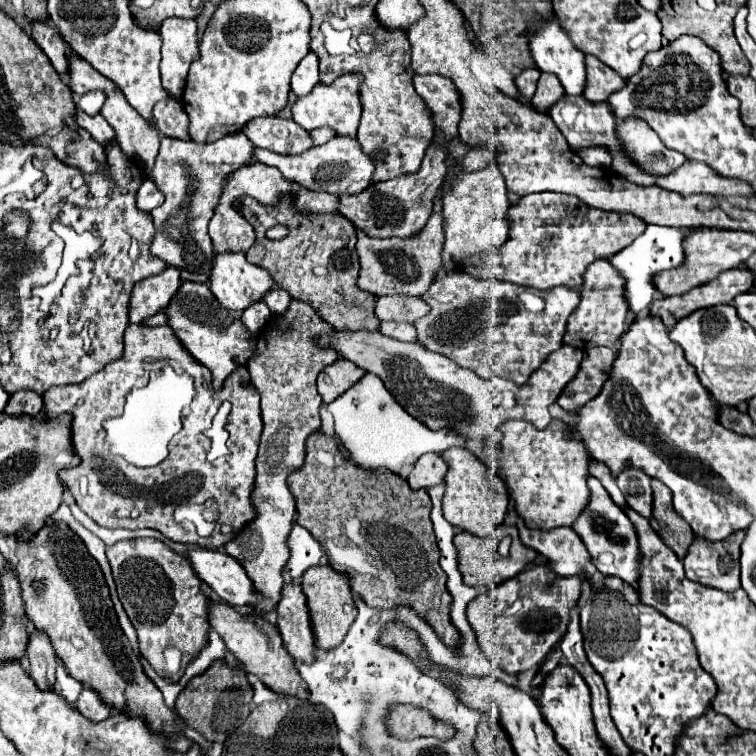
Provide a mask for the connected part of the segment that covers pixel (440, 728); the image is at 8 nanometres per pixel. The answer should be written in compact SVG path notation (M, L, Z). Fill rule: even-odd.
M392 705L386 717L386 729L390 735L400 739L436 737L444 741L456 735L456 729L452 725L432 719L428 711L412 705Z

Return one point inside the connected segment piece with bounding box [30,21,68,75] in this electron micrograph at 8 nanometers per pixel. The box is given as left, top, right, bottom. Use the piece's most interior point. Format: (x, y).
(47, 39)

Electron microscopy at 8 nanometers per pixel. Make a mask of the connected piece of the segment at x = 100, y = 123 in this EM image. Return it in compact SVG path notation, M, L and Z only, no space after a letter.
M76 109L76 125L86 129L100 145L108 145L114 141L114 129L106 123L106 119L100 113L90 117L82 109Z

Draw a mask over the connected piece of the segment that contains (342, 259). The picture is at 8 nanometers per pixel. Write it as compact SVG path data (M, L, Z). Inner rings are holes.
M240 197L240 199L234 201L234 209L238 209L240 215L256 231L256 243L246 251L246 259L250 263L270 271L276 285L286 289L292 295L292 299L310 303L316 309L316 313L320 313L322 319L326 323L330 323L334 329L350 329L350 331L360 331L360 329L374 331L374 329L378 329L380 321L374 315L374 295L370 295L366 291L360 291L356 287L356 277L358 277L358 271L360 271L358 253L354 249L354 245L356 245L356 227L348 219L344 219L342 215L336 215L336 213L306 215L304 211L300 211L298 207L292 205L290 197L280 197L280 205L272 205L272 207L270 205L260 205L258 201L252 201L252 197ZM274 225L286 225L290 229L288 237L284 237L280 241L268 239L266 231Z

